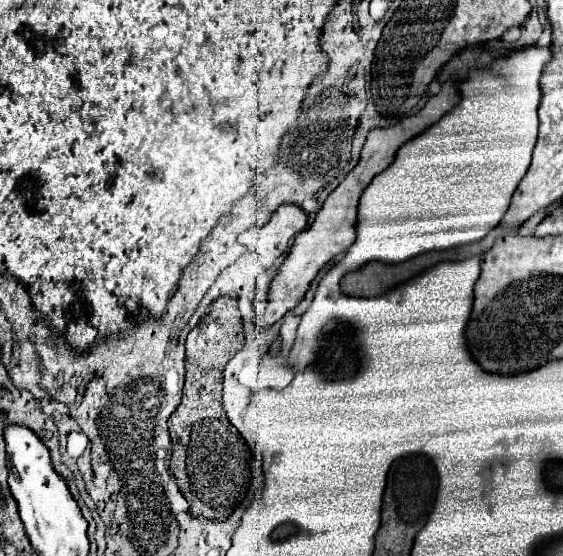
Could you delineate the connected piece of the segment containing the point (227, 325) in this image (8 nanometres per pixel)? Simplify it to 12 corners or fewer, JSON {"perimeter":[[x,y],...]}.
{"perimeter":[[220,296],[186,338],[186,384],[168,418],[170,472],[190,514],[226,520],[250,448],[222,408],[244,346]]}

